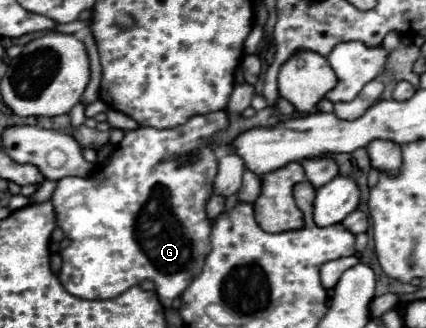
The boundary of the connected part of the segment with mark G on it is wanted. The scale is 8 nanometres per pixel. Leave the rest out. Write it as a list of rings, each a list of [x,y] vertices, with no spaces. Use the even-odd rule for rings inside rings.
[[[225,111],[191,117],[187,125],[175,129],[139,127],[127,131],[123,141],[113,149],[109,163],[99,167],[93,177],[65,177],[59,179],[53,191],[53,205],[57,211],[57,225],[63,229],[71,245],[61,251],[63,267],[59,273],[61,285],[81,299],[113,299],[133,285],[151,279],[163,307],[171,307],[183,289],[203,269],[203,257],[211,251],[209,233],[211,221],[205,215],[205,203],[211,195],[211,179],[217,173],[217,161],[207,139],[227,127]],[[197,151],[199,159],[193,165],[181,165],[185,155]]]

